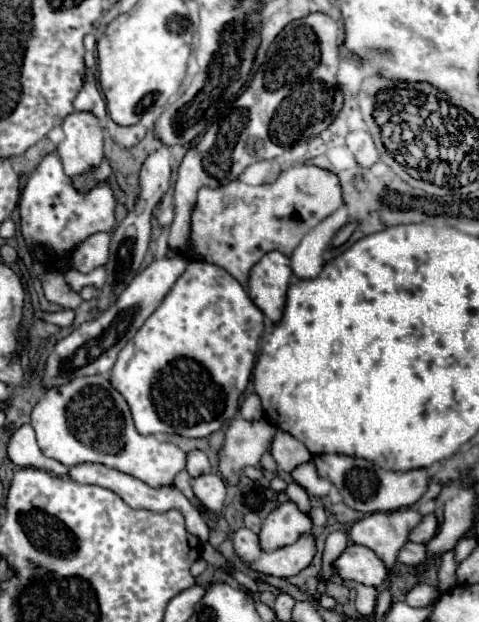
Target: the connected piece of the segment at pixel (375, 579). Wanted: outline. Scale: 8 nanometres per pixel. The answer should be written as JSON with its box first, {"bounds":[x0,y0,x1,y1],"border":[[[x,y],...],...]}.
{"bounds":[336,545,388,587],"border":[[[350,545],[336,561],[338,575],[364,585],[380,587],[388,577],[388,567],[376,557],[376,553],[362,545]]]}

